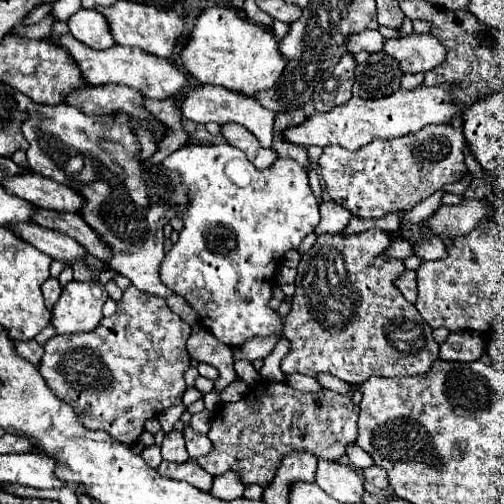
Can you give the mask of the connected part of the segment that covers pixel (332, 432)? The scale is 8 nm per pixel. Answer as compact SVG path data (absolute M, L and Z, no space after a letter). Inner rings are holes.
M260 381L238 403L218 407L208 431L212 451L200 457L198 465L212 477L236 471L244 485L266 487L288 451L308 451L328 461L338 461L346 455L346 445L356 443L358 413L360 407L352 403L352 393L338 395L330 389L309 393L296 391L286 383Z

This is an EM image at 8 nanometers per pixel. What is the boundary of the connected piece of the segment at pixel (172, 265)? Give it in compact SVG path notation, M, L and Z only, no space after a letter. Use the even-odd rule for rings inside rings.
M226 143L212 147L180 147L164 159L164 167L180 171L182 181L190 189L190 205L182 217L184 229L180 231L176 245L160 263L160 281L176 295L184 297L200 315L200 325L228 347L238 347L252 337L274 333L280 325L278 315L268 307L274 273L282 255L292 247L298 249L302 239L312 233L320 221L318 201L310 189L306 169L294 159L278 157L272 167L260 171L248 161L246 153Z

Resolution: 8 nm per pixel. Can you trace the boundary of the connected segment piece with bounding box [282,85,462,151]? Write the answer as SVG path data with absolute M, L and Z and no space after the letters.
M450 85L438 87L416 87L412 91L396 91L382 99L360 99L352 97L348 103L334 107L328 113L314 113L302 125L288 127L282 133L284 141L302 145L302 147L326 147L326 145L340 145L348 151L356 151L374 139L392 139L406 133L414 133L428 123L450 123L454 117L462 113L462 107L452 103L450 99Z

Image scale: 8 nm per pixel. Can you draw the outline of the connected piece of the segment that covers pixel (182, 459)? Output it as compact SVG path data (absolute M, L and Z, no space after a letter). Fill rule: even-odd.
M180 431L166 433L160 447L162 447L162 457L166 461L174 461L174 463L186 463L188 461L188 453L186 453L186 447L184 447Z

